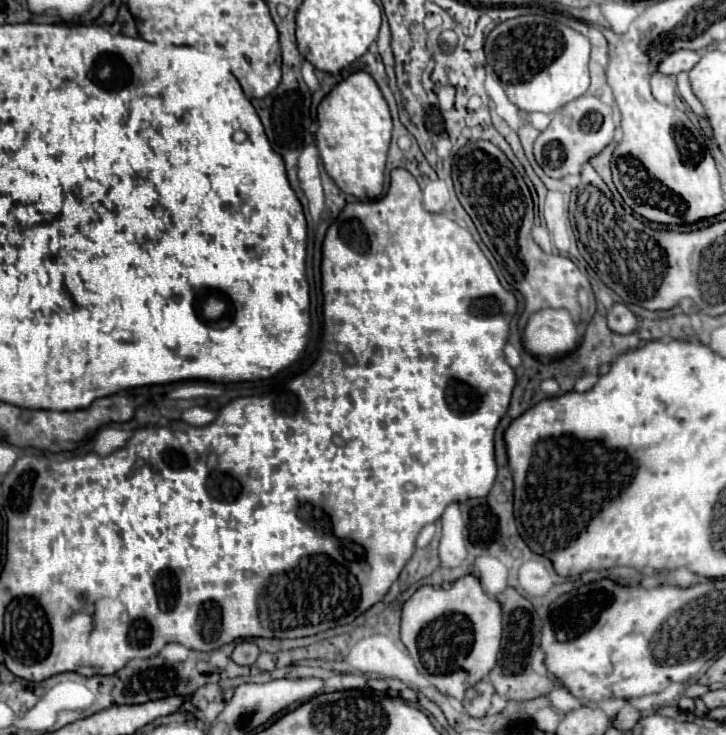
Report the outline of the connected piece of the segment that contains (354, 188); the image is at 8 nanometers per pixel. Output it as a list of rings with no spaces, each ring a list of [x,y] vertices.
[[[361,70],[345,78],[321,102],[317,120],[319,130],[315,140],[327,174],[345,194],[351,194],[359,200],[377,200],[383,192],[393,122],[389,106],[373,76]]]

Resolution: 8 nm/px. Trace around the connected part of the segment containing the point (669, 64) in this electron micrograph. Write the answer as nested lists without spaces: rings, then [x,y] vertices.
[[[675,50],[659,62],[659,72],[677,74],[681,70],[691,70],[697,62],[699,62],[699,56],[695,50]]]

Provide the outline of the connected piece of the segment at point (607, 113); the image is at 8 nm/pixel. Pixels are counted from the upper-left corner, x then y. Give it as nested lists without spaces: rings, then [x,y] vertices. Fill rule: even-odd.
[[[585,94],[555,112],[547,130],[543,130],[535,140],[535,160],[543,172],[553,178],[577,172],[585,160],[603,150],[613,140],[613,130],[615,122],[611,106],[603,104],[597,96]],[[563,164],[567,168],[563,168]]]

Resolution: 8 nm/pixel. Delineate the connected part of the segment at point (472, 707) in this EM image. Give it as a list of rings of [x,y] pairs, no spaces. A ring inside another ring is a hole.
[[[481,680],[477,682],[473,688],[467,690],[465,698],[463,698],[463,706],[465,706],[465,712],[469,716],[475,716],[475,718],[481,718],[487,714],[489,706],[491,706],[491,696],[495,694],[495,688],[491,686],[489,680]]]

